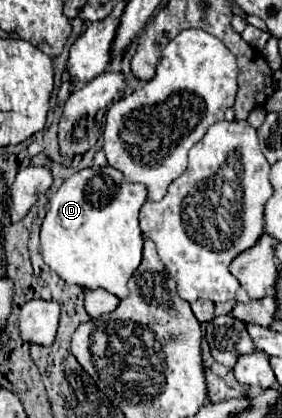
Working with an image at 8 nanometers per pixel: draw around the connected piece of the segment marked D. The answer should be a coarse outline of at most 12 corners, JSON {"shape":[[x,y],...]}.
{"shape":[[73,173],[47,203],[43,261],[127,297],[145,187]]}

